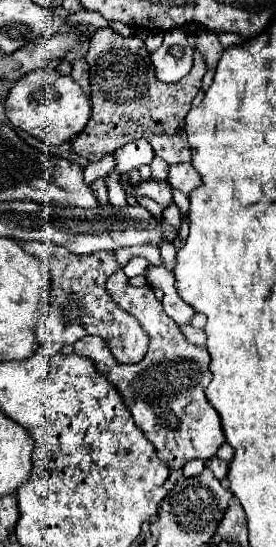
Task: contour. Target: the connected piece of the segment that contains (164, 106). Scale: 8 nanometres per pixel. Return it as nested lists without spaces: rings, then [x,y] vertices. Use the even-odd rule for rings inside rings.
[[[108,28],[96,30],[90,38],[90,48],[86,60],[90,64],[90,100],[92,100],[92,118],[88,126],[76,136],[72,148],[76,154],[86,160],[100,160],[104,154],[112,154],[124,144],[144,138],[152,144],[154,154],[160,156],[166,164],[178,164],[190,160],[190,144],[184,132],[184,118],[192,108],[192,100],[202,86],[202,76],[206,74],[206,58],[196,50],[196,62],[190,70],[190,82],[186,86],[172,86],[158,82],[154,76],[152,64],[148,60],[148,52],[142,38],[136,36],[120,36]],[[126,62],[144,62],[142,70],[132,72],[114,72],[114,64]]]

